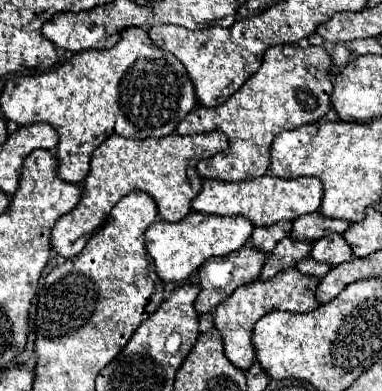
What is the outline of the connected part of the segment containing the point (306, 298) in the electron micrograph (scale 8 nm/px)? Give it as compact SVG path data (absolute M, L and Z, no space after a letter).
M297 268L283 270L281 274L275 274L271 280L255 280L247 286L241 286L235 290L225 302L221 302L215 310L215 328L221 332L223 346L225 346L225 356L231 360L233 366L239 370L249 370L249 366L255 362L255 350L251 344L251 334L253 326L259 318L273 310L285 310L285 312L313 312L319 308L319 302L315 300L315 288L319 280L313 276L303 276Z

